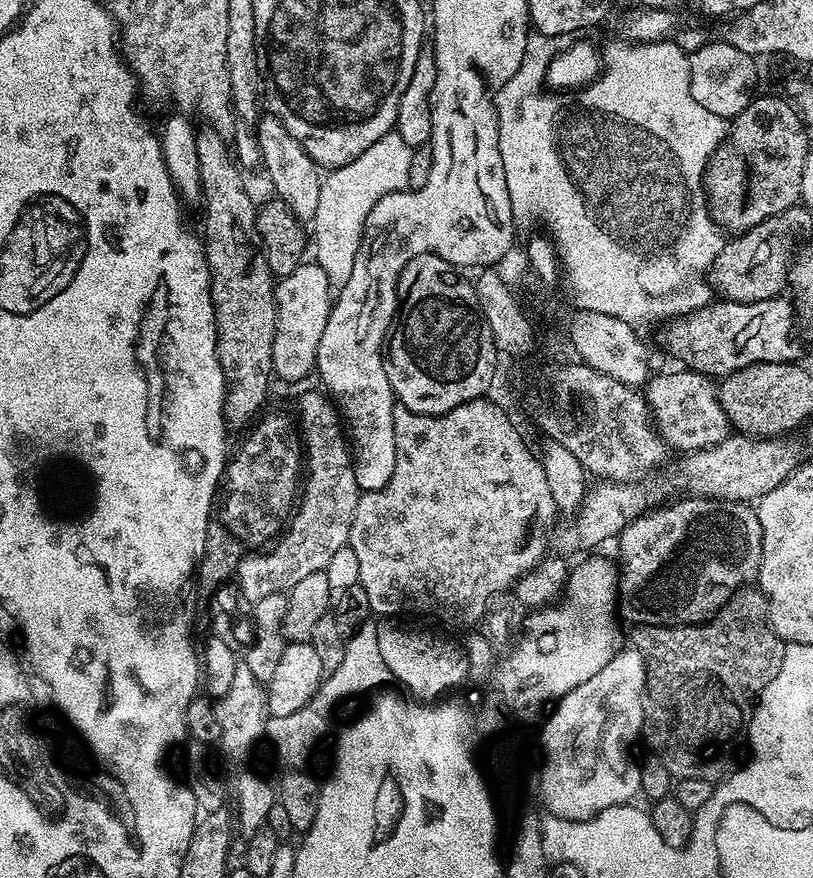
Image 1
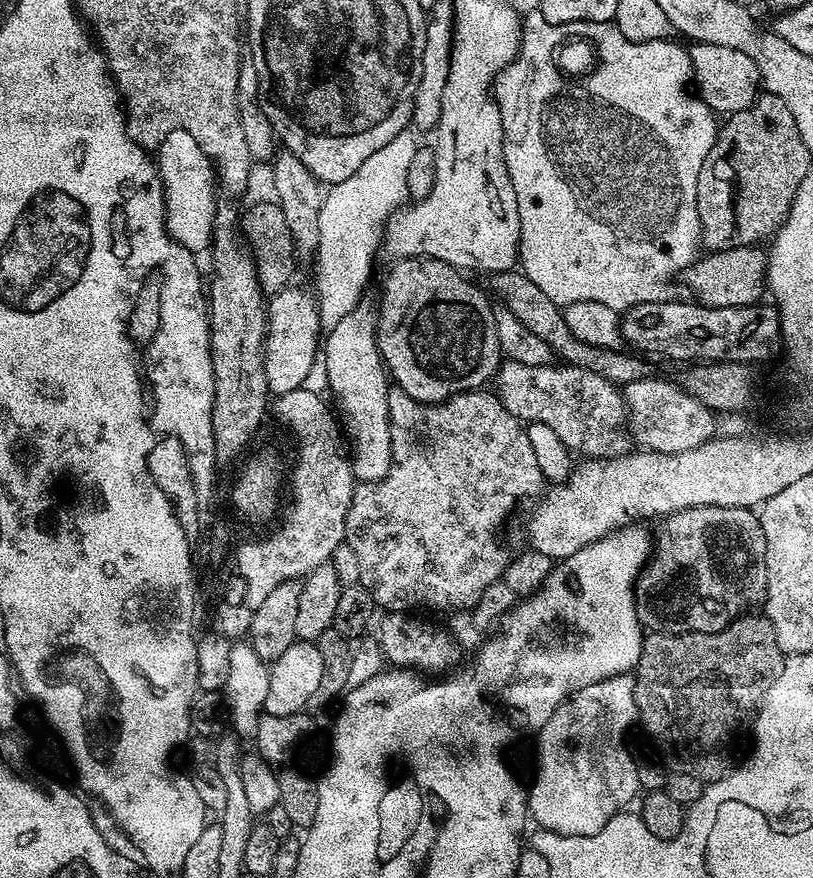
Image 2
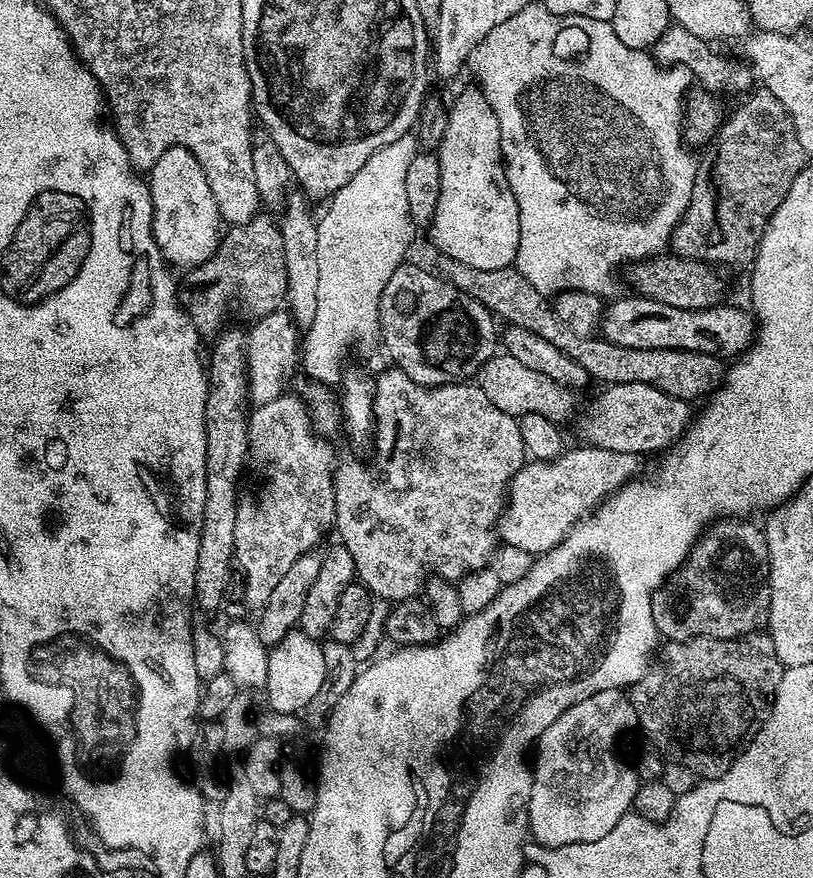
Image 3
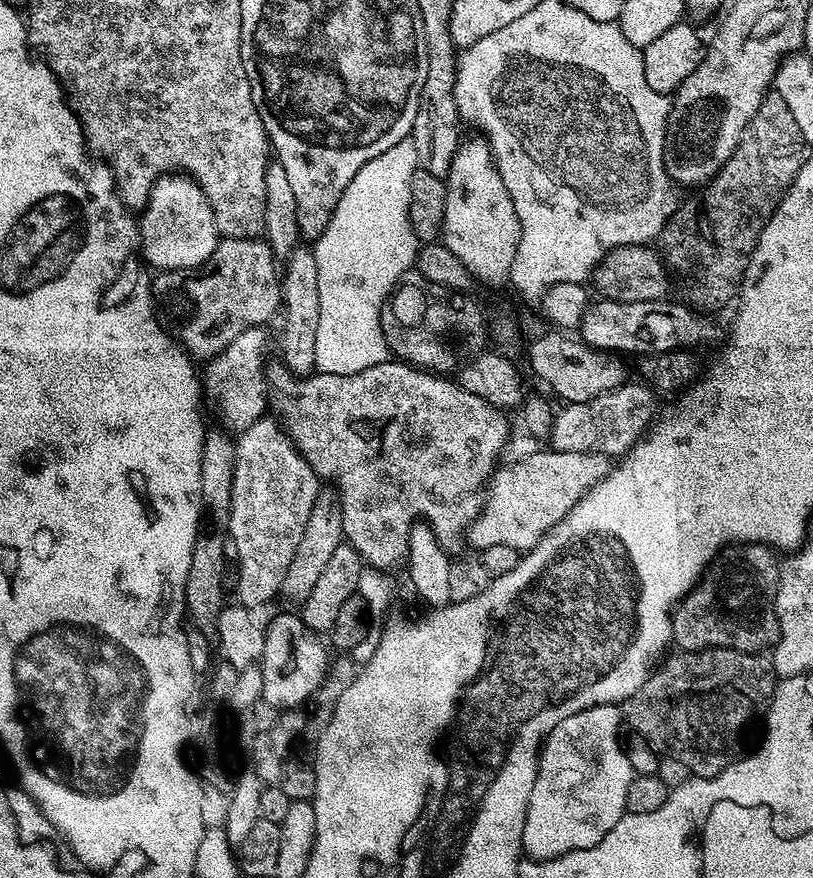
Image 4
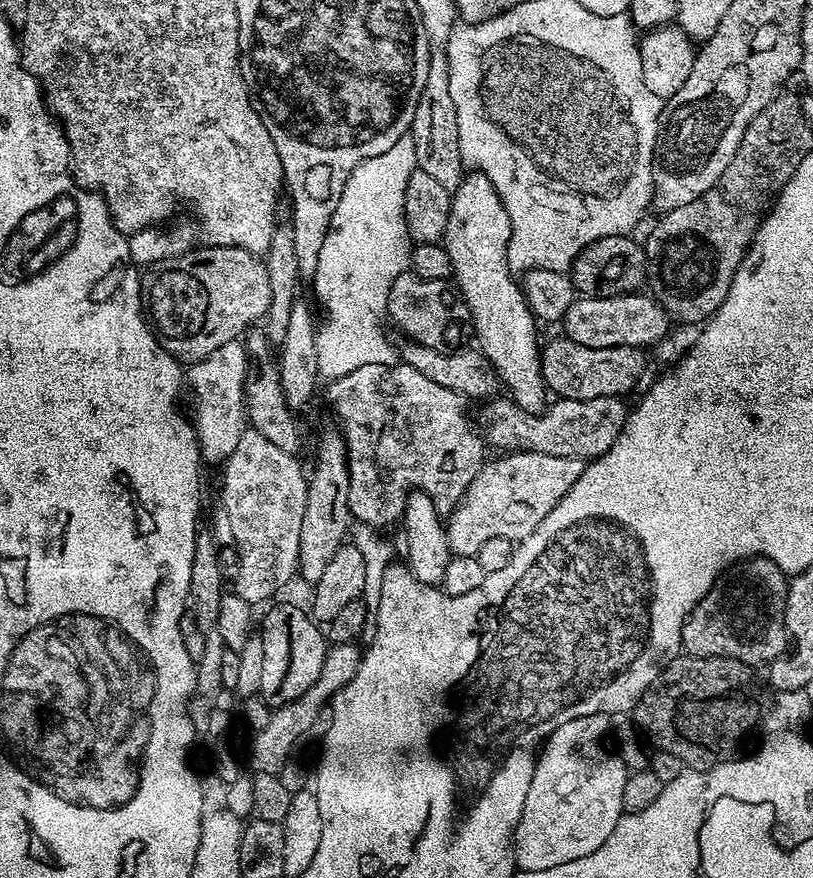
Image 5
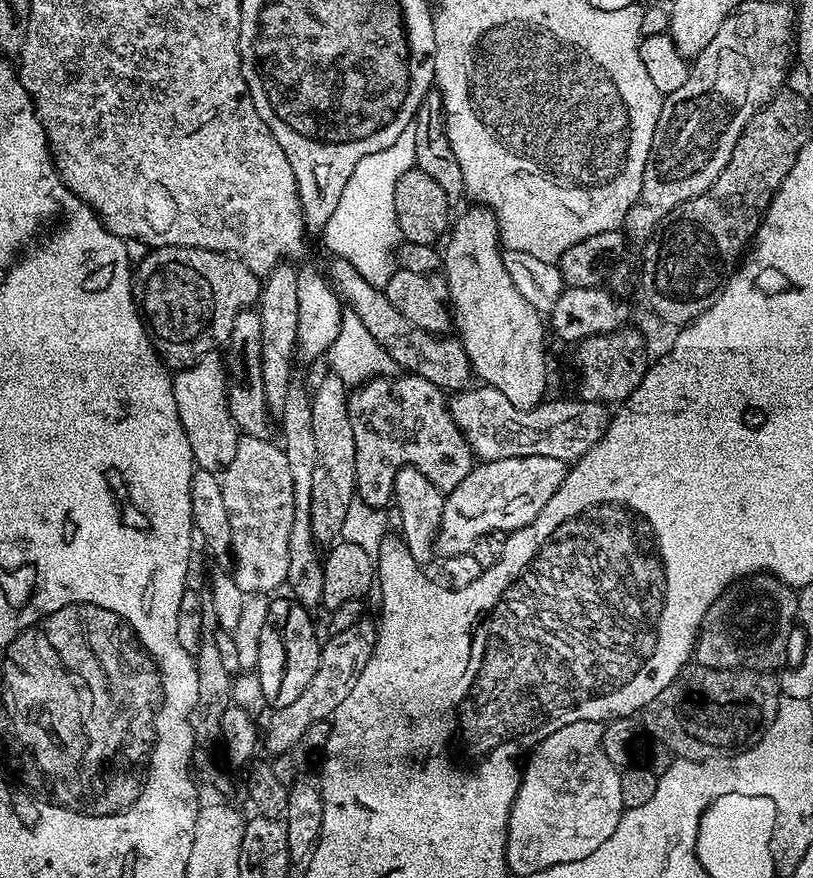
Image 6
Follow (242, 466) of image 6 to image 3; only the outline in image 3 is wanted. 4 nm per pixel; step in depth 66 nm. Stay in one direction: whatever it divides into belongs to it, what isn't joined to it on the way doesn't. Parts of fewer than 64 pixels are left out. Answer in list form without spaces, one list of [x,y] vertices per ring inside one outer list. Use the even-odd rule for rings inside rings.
[[[284,392],[270,402],[257,405],[248,418],[248,454],[250,466],[267,477],[256,496],[244,497],[237,503],[234,526],[237,567],[244,578],[245,604],[259,611],[270,597],[292,563],[300,556],[311,553],[320,540],[323,530],[333,527],[336,519],[336,499],[333,496],[334,464],[330,462],[329,444],[315,432],[311,416],[303,400],[292,392]]]

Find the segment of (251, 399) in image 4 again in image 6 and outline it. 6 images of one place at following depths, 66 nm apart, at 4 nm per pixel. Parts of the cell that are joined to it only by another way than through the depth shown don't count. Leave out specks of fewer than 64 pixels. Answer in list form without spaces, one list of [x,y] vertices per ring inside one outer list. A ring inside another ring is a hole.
[[[219,351],[207,352],[188,367],[179,369],[172,376],[174,406],[178,406],[178,418],[186,438],[190,438],[190,450],[196,468],[222,473],[234,459],[240,436],[236,423],[230,418],[228,409],[228,385],[230,377],[226,371],[226,360]]]

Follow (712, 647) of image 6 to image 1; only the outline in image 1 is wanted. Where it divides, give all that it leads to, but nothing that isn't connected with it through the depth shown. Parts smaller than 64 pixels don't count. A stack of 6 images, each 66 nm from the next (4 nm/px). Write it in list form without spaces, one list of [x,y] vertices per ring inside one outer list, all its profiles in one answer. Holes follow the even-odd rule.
[[[684,499],[688,500],[661,503],[620,531],[618,612],[632,626],[649,624],[659,628],[686,628],[690,624],[706,624],[723,611],[737,592],[759,581],[762,526],[755,511],[744,502]]]

